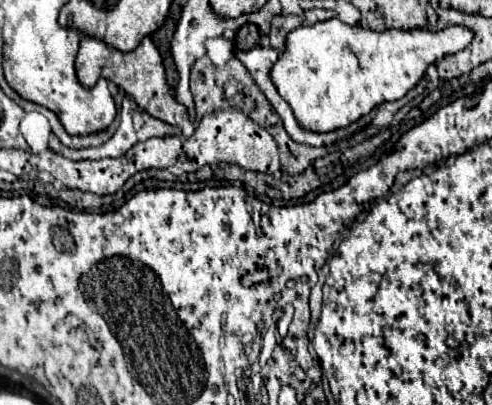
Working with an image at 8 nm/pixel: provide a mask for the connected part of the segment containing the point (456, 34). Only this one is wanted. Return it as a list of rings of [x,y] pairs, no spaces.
[[[329,18],[291,30],[269,78],[281,98],[291,106],[301,128],[333,132],[347,128],[383,102],[403,98],[421,80],[429,64],[463,50],[471,38],[473,34],[463,26],[449,26],[437,32],[371,32],[361,26],[343,24],[339,18]]]

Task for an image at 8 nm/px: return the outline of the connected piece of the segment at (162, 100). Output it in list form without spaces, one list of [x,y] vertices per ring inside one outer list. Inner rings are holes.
[[[83,38],[77,58],[75,58],[75,70],[77,70],[77,78],[83,88],[92,88],[99,77],[111,80],[119,88],[123,88],[123,92],[129,98],[133,98],[141,110],[149,112],[153,118],[159,118],[171,126],[177,126],[181,120],[187,118],[187,108],[183,104],[179,104],[169,92],[169,86],[165,82],[165,70],[161,64],[161,56],[159,56],[155,44],[151,42],[151,38],[143,38],[143,42],[135,50],[125,52],[125,54],[115,48],[105,46],[97,38]]]

